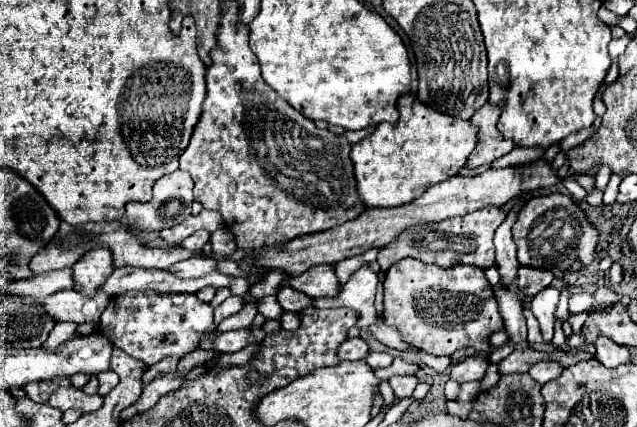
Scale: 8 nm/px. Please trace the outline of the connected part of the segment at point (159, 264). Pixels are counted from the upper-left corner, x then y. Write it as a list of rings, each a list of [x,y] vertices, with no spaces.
[[[62,222],[56,236],[50,240],[50,244],[40,252],[36,254],[32,260],[30,260],[30,268],[36,272],[36,274],[44,274],[44,272],[50,272],[50,270],[58,270],[58,268],[66,268],[66,266],[72,266],[84,252],[88,252],[90,248],[94,248],[96,244],[108,244],[112,254],[114,254],[114,266],[120,268],[120,266],[136,266],[136,268],[170,268],[174,266],[176,262],[180,260],[186,260],[186,258],[192,258],[192,256],[200,256],[202,252],[192,252],[192,250],[186,250],[186,248],[148,248],[144,244],[138,242],[138,238],[134,238],[120,222],[88,222],[88,224],[80,224],[80,226],[72,226],[72,224],[66,224]]]

